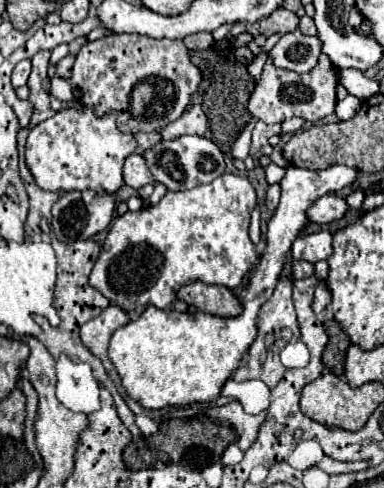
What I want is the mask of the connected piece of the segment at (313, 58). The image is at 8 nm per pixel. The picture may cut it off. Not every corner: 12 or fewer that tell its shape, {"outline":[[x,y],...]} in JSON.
{"outline":[[286,33],[268,53],[276,67],[310,73],[322,41]]}

